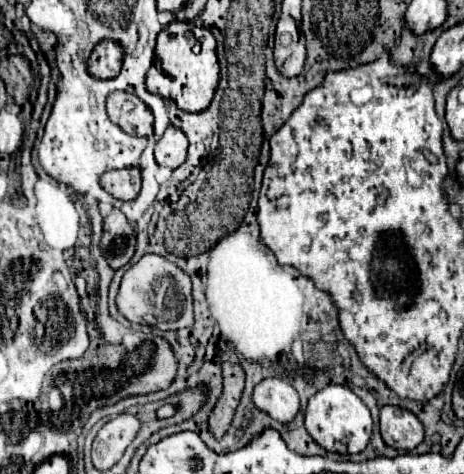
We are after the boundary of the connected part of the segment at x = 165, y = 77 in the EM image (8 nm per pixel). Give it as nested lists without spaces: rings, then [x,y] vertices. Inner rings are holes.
[[[173,20],[157,36],[155,60],[149,68],[153,72],[147,72],[147,90],[173,100],[185,112],[203,112],[209,106],[219,82],[215,46],[215,38],[207,28]]]

